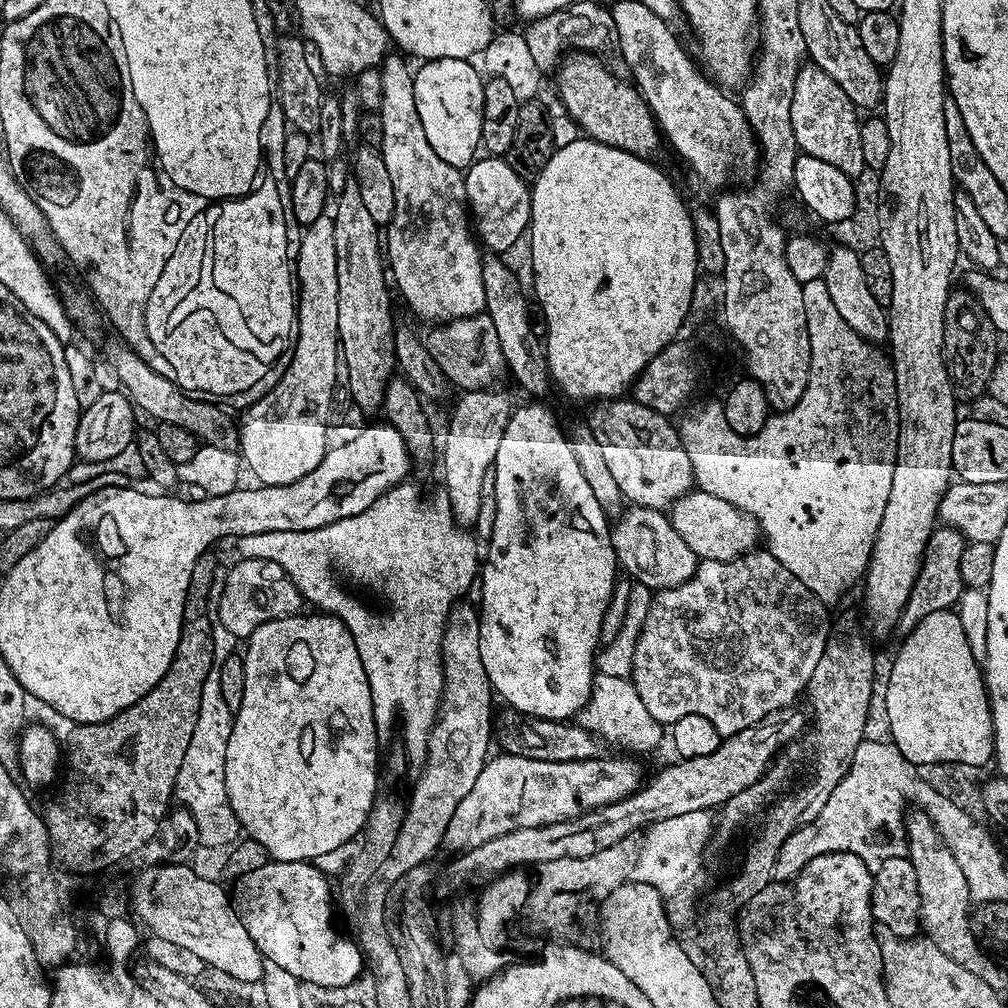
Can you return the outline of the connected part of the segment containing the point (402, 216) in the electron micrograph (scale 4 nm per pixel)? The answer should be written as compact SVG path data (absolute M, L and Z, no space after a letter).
M389 54L384 57L380 68L382 102L378 111L384 133L379 149L384 155L386 171L390 173L390 182L394 186L394 214L386 225L386 264L394 281L395 291L397 288L404 295L404 300L412 307L414 315L432 320L428 322L478 316L484 312L486 302L486 290L482 290L484 260L480 256L477 237L470 227L464 172L438 158L434 146L426 142L426 130L422 130L422 118L418 118L418 106L415 105L414 72L404 65L403 59L405 60L403 55Z

